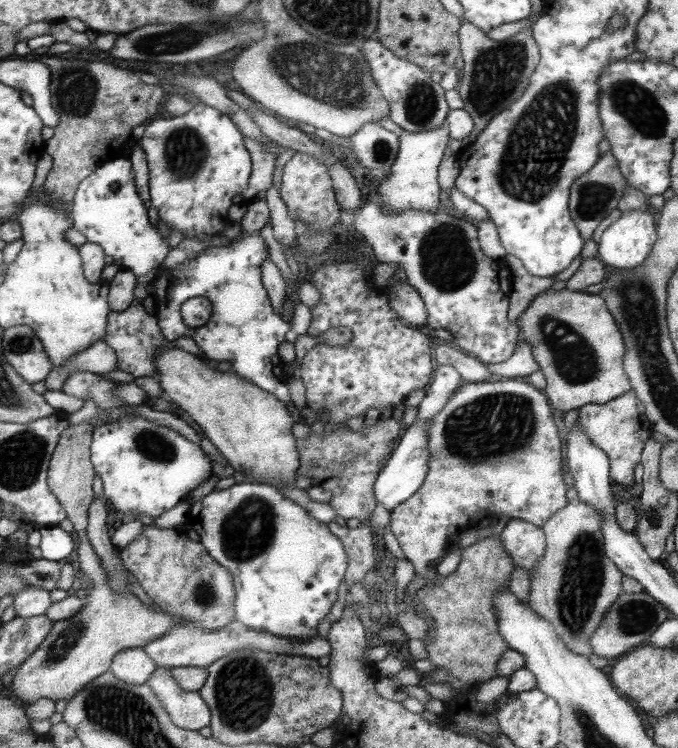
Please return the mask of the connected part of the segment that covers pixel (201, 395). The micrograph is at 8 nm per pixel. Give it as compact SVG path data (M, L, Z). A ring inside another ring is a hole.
M161 348L159 354L155 356L155 361L159 370L157 380L165 390L167 399L178 404L189 414L190 418L202 428L206 438L220 450L224 458L227 458L235 471L239 471L244 478L249 478L248 481L265 483L279 490L283 486L294 484L296 470L301 468L301 455L299 450L296 450L296 440L292 436L294 422L286 406L275 396L233 372L222 373L210 360L179 348Z

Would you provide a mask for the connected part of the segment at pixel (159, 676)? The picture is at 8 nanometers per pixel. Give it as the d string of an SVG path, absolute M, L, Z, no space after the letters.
M157 666L147 684L153 688L154 694L160 699L173 722L192 732L198 732L204 726L209 726L212 711L205 699L199 692L182 690L172 676L173 668L164 667Z

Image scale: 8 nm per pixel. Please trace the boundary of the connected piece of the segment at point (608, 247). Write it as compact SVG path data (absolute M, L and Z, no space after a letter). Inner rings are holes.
M631 210L622 213L622 218L604 231L601 241L597 244L597 258L606 266L615 269L636 269L646 262L646 258L649 258L656 242L656 226L652 212Z

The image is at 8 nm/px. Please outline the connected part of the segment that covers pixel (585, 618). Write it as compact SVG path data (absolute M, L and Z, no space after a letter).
M576 498L554 513L542 530L547 538L547 553L530 572L530 609L554 627L570 653L590 656L588 641L623 593L623 572L605 553L603 518L590 503Z

